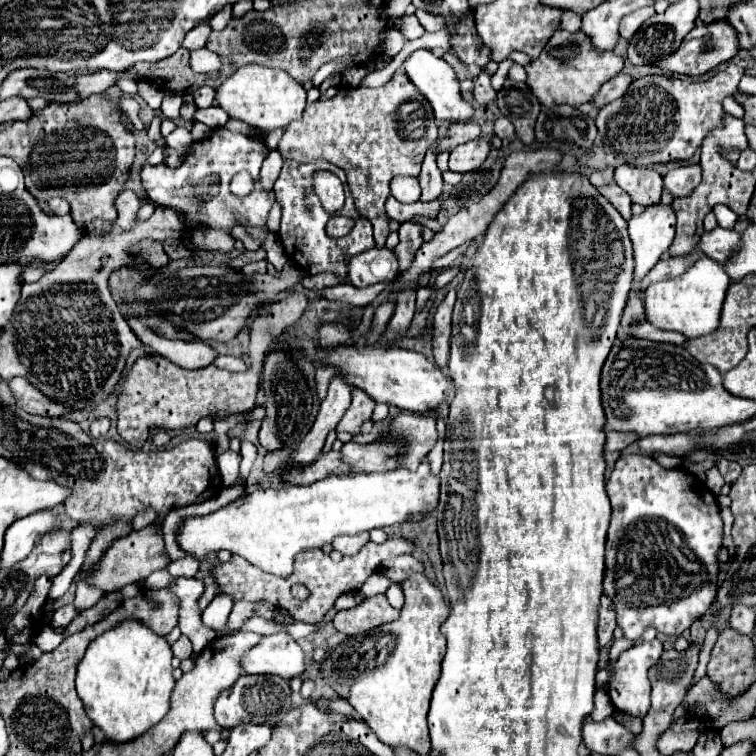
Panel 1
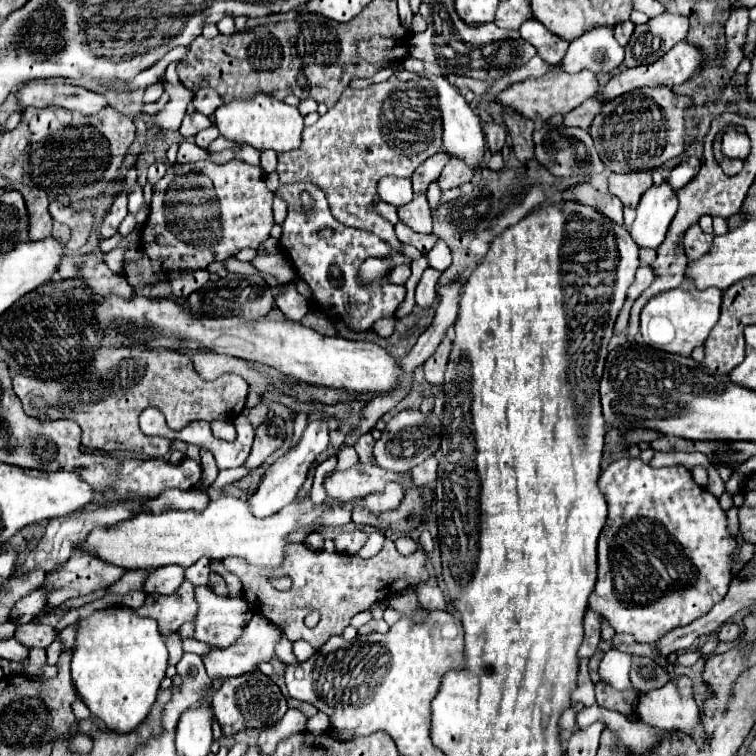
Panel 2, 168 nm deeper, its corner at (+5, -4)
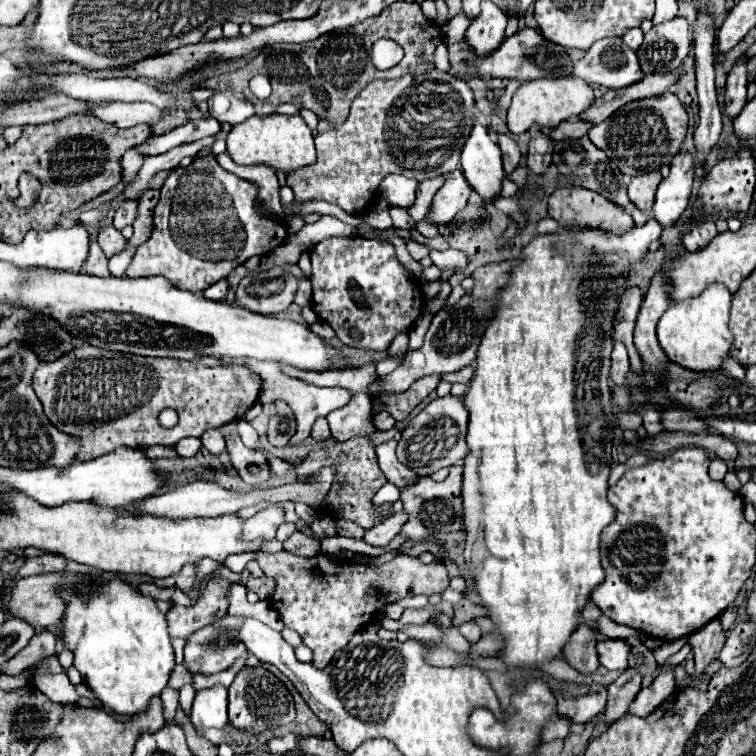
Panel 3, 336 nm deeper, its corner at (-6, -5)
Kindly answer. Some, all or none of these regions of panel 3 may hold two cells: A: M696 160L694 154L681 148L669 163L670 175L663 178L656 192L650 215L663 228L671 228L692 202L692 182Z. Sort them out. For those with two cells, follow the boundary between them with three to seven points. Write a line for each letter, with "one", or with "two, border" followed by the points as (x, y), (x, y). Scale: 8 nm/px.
A: one

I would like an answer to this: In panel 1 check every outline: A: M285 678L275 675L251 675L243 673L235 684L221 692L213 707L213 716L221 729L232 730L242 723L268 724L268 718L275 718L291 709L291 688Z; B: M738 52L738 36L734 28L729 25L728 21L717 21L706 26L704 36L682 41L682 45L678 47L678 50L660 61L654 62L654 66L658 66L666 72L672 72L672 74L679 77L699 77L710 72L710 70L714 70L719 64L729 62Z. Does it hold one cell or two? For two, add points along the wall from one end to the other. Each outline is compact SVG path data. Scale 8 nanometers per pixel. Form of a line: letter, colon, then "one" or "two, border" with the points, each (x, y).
A: one
B: one

